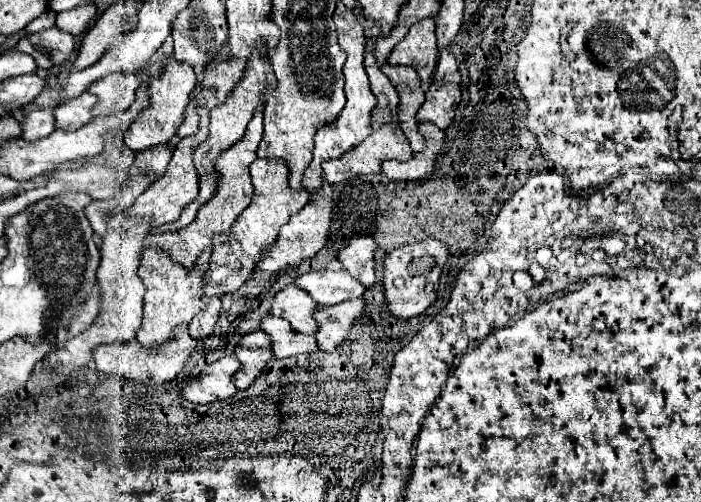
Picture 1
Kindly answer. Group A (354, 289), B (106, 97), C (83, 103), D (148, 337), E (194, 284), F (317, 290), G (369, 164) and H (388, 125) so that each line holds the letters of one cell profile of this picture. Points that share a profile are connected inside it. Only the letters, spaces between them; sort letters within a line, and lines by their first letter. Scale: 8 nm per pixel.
A F
B
C
D E
G H

